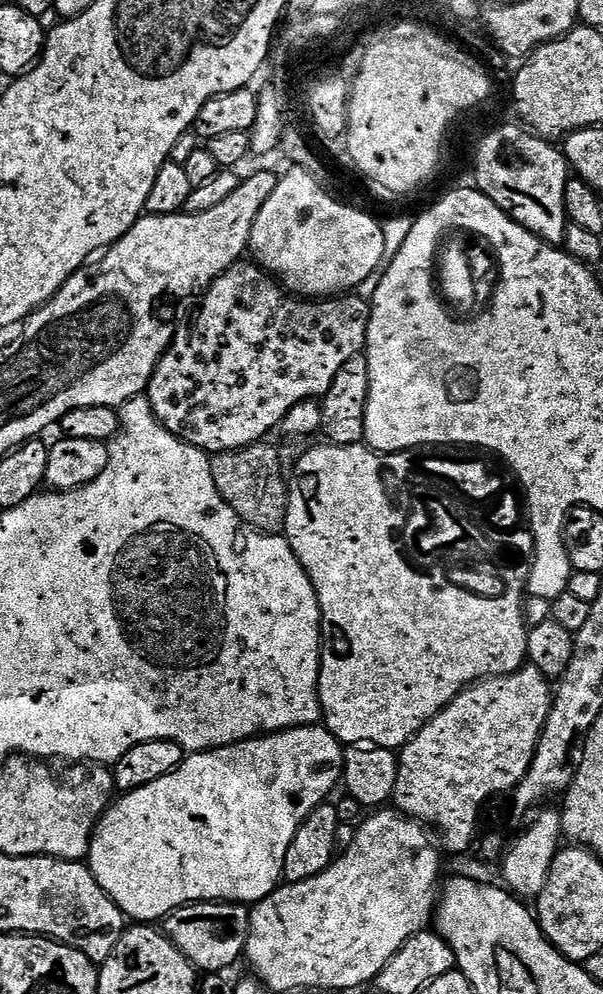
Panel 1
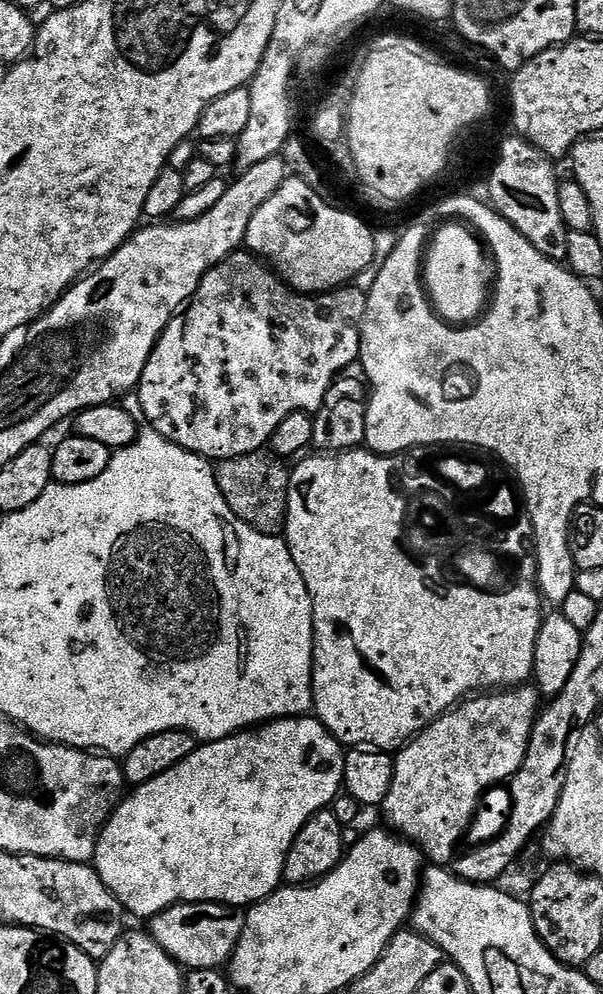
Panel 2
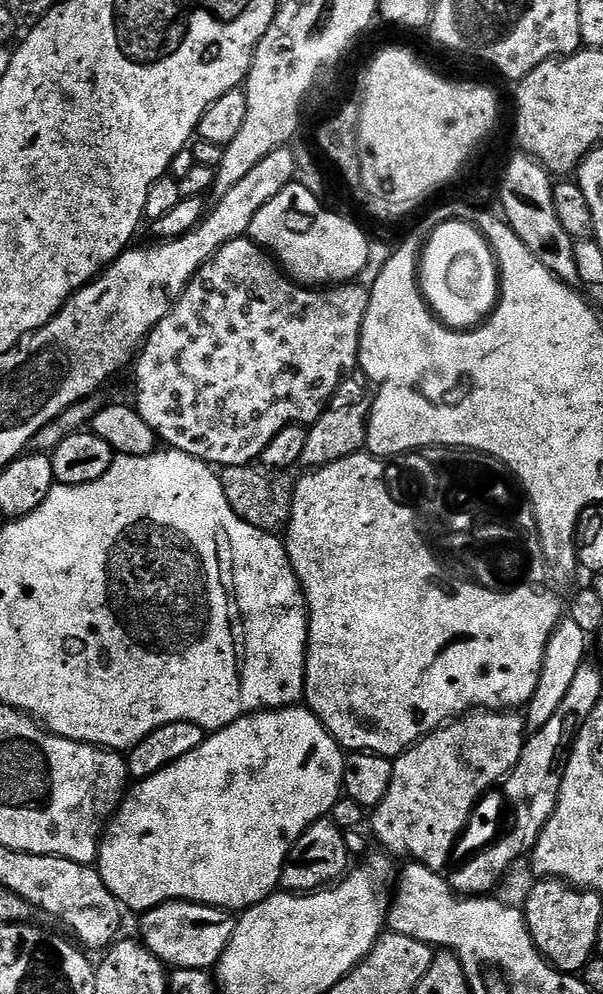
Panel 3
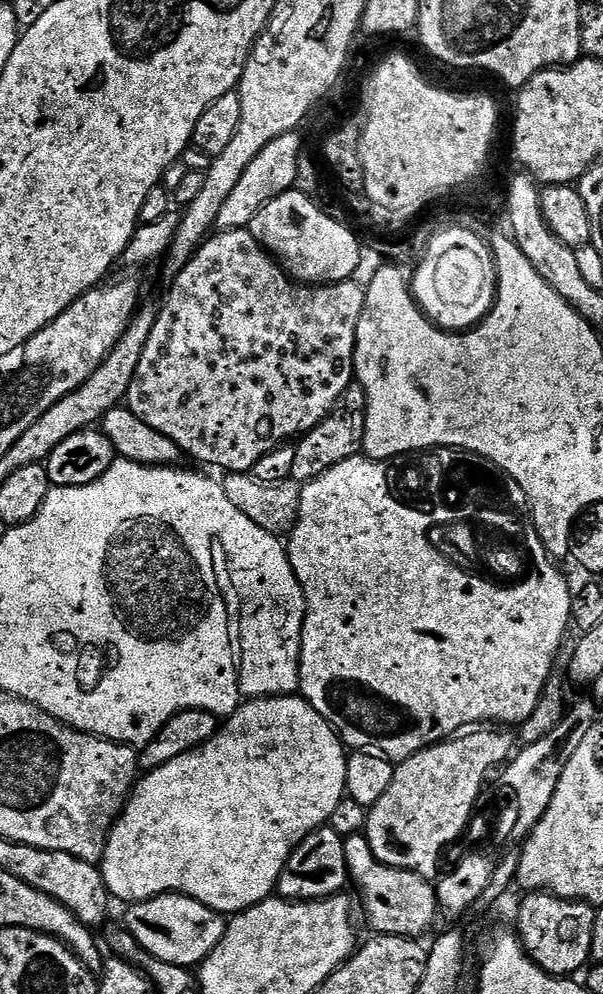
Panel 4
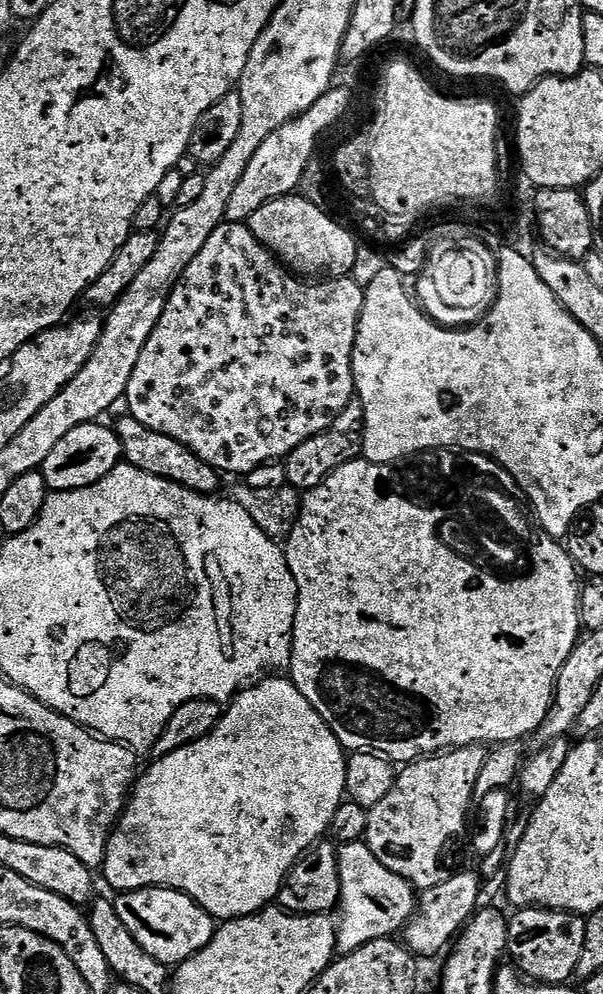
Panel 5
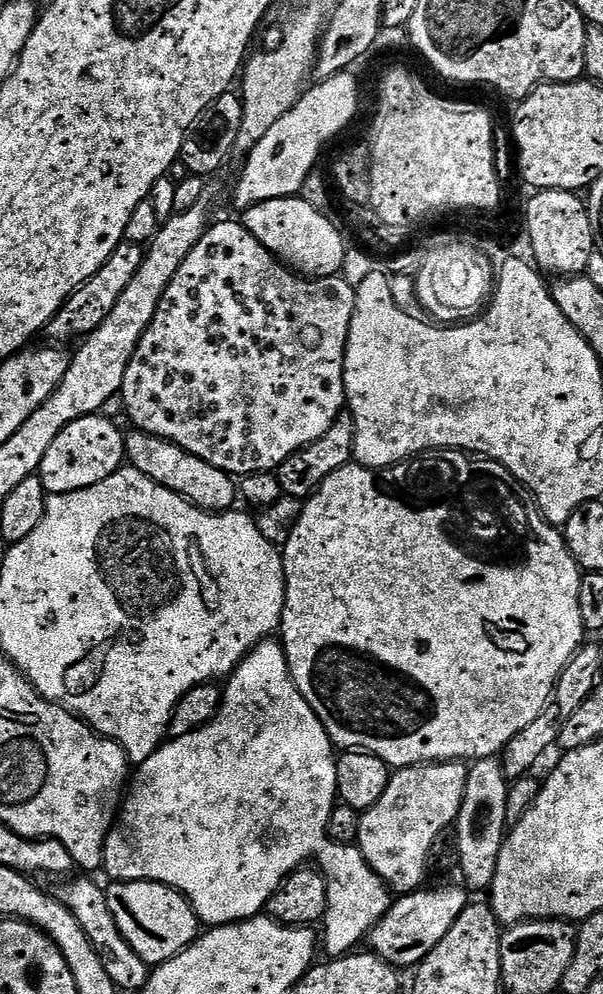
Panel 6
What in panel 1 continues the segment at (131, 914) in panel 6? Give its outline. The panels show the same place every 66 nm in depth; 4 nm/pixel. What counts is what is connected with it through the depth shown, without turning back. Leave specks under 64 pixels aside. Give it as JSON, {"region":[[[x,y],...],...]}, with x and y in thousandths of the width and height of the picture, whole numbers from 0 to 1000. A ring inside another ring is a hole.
{"region":[[[333,907],[290,913],[270,927],[269,934],[280,946],[295,952],[302,961],[338,980],[365,980],[391,965],[405,962],[411,947],[411,924],[406,910],[390,907]]]}

